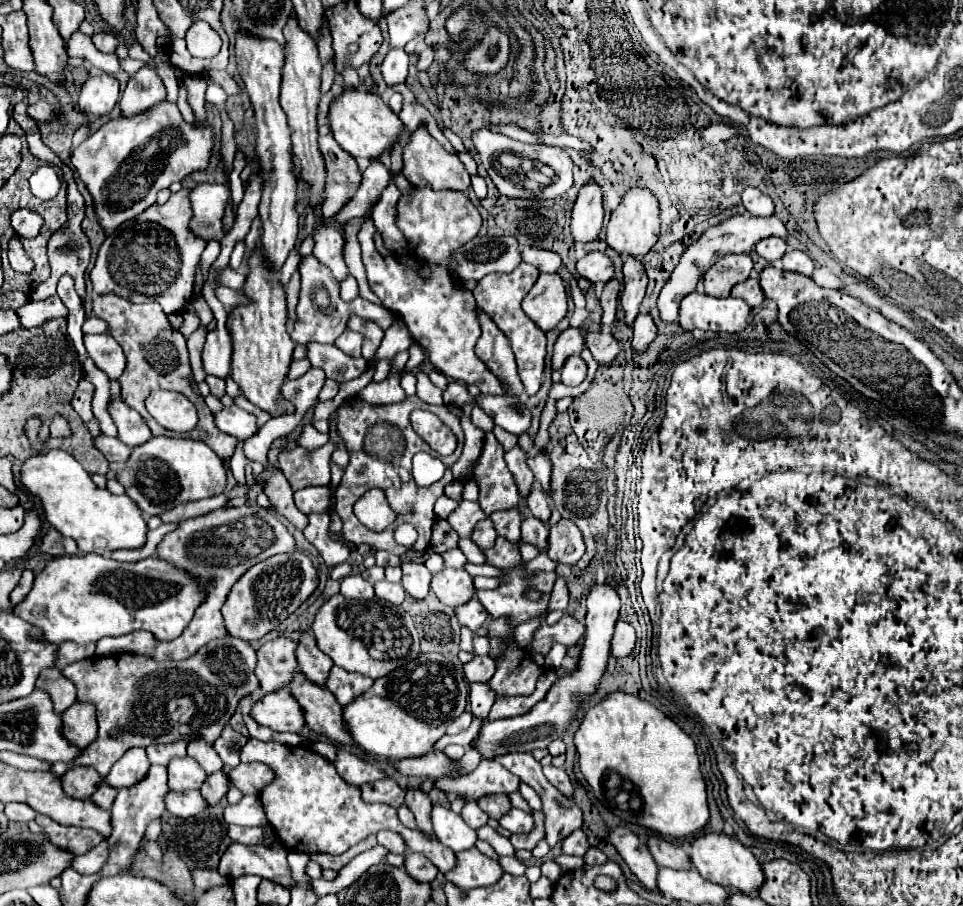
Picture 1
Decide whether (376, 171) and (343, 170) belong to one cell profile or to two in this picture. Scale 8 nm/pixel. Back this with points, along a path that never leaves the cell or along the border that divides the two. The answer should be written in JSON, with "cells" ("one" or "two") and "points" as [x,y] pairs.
{"cells":"two","points":[[327,220],[333,220],[333,218],[336,218],[336,215],[354,198],[354,195],[358,192],[358,189],[362,184],[363,172]]}

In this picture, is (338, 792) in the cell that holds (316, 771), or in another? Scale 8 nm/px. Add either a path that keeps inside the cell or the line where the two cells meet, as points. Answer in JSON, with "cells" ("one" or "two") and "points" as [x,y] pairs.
{"cells":"one","points":[[326,781]]}

